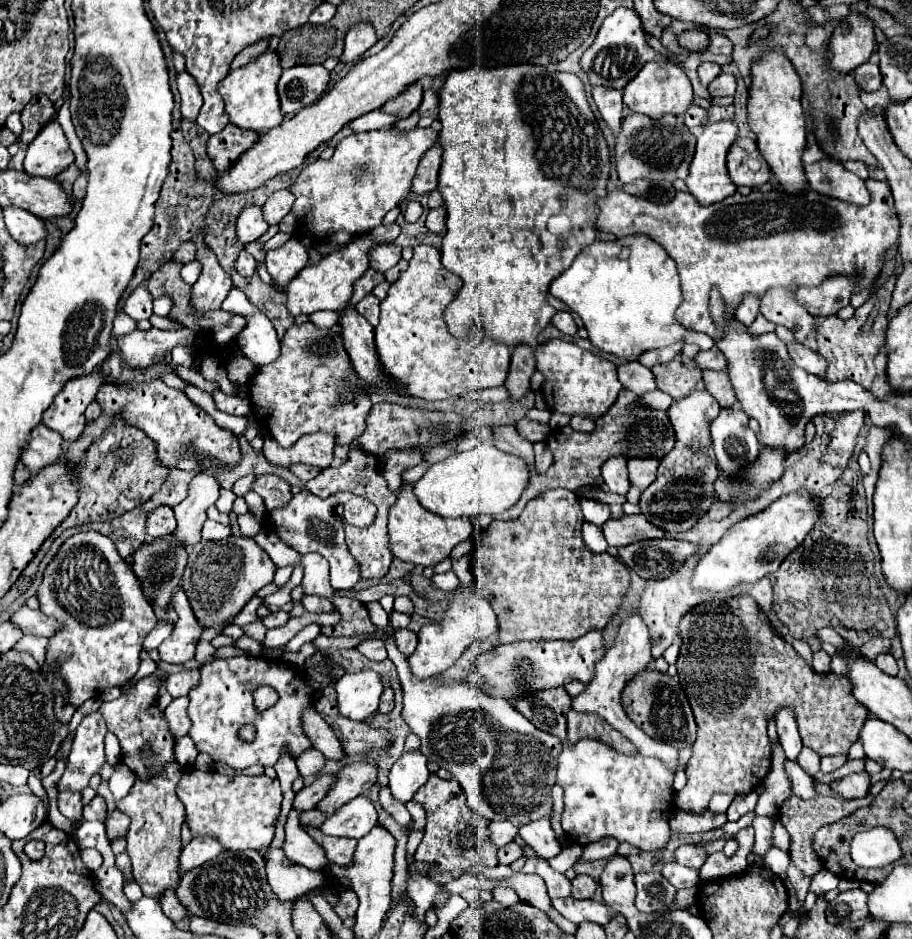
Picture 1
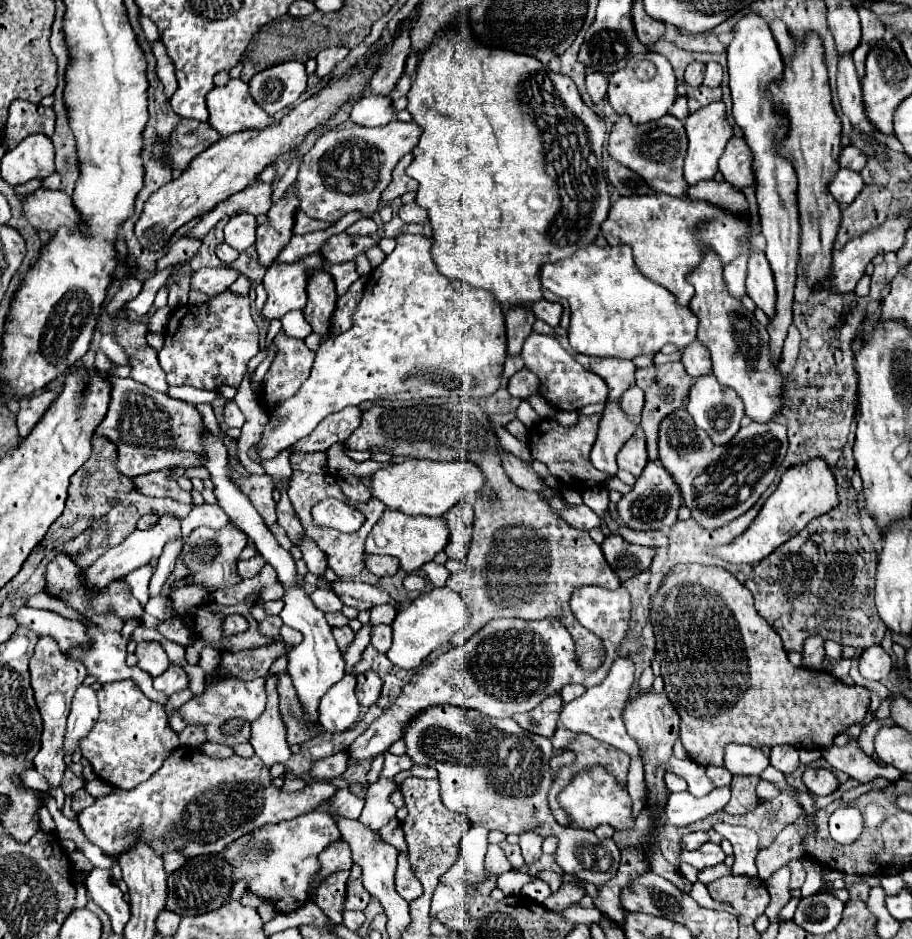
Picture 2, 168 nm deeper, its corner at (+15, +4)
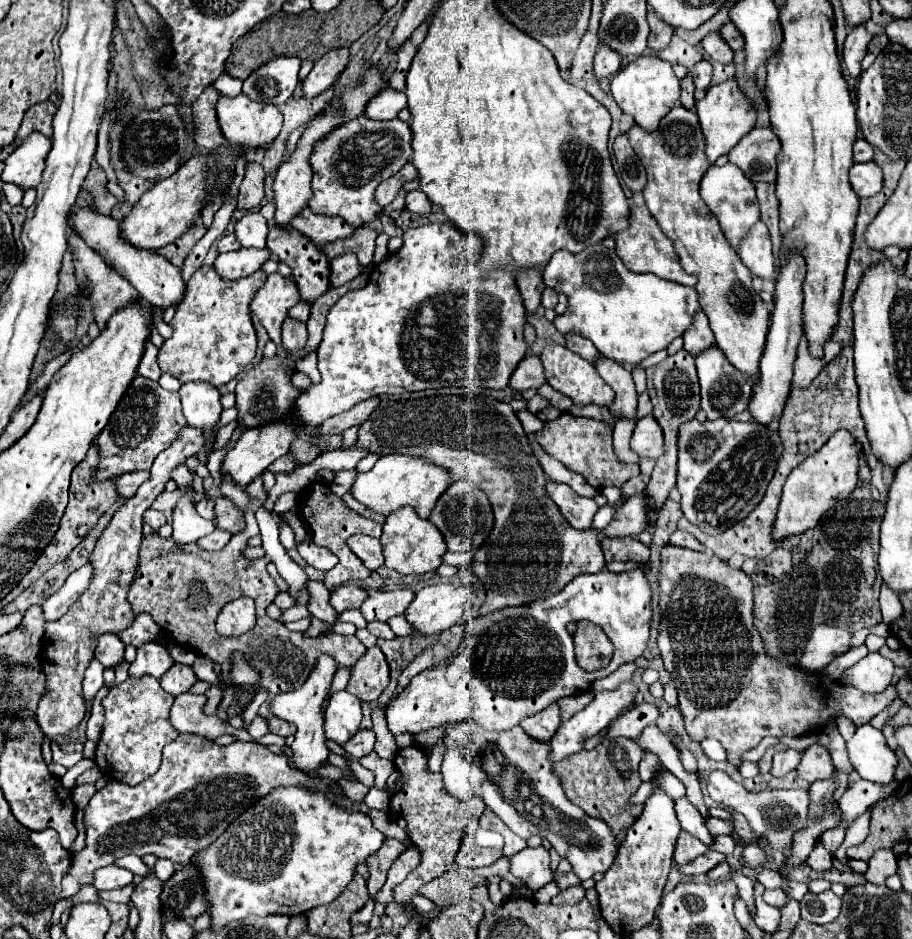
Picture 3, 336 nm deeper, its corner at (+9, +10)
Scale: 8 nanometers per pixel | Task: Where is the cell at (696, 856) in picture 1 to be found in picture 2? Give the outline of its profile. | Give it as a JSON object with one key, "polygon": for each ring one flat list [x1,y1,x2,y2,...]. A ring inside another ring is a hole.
{"polygon":[[693,832,693,834,685,834,681,840,681,850,697,850,707,842,707,832]]}

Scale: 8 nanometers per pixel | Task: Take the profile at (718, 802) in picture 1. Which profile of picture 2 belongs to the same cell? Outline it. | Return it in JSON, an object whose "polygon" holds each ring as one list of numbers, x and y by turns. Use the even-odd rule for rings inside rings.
{"polygon":[[709,766,707,768,707,776,713,782,713,786,717,786,717,788,729,786,731,778,733,778,733,774,727,768,723,768,723,766]]}

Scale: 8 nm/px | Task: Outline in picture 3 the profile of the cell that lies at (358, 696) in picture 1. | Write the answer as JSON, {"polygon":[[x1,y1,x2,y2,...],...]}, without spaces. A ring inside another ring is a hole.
{"polygon":[[341,690,331,696,325,710,325,736,337,744,349,742,361,724,361,702]]}

